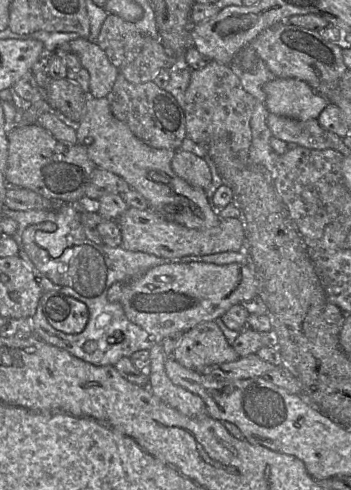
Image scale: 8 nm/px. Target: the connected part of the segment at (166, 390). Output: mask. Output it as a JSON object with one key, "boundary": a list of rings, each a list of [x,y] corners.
{"boundary":[[[154,344],[149,350],[150,365],[149,389],[162,402],[190,417],[203,417],[208,415],[203,399],[185,388],[175,385],[165,370],[167,359],[161,344]]]}

